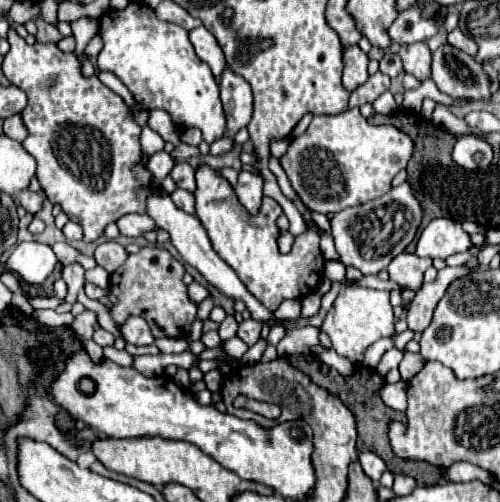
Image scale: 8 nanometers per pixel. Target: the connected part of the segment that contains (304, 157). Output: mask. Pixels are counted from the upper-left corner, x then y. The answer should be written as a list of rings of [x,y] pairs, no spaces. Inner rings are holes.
[[[355,107],[339,115],[315,115],[309,129],[291,141],[281,167],[303,205],[327,215],[387,193],[391,179],[407,167],[413,149],[407,133],[395,125],[369,125]]]

